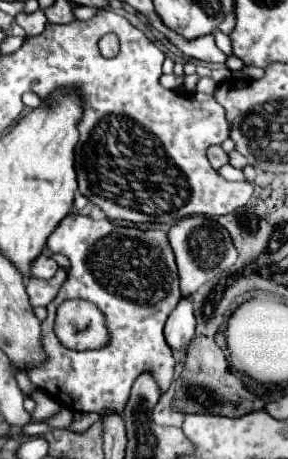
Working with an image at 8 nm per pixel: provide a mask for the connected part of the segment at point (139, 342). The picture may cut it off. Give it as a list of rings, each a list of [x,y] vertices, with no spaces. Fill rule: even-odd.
[[[69,214],[49,236],[47,248],[67,256],[71,270],[59,294],[47,306],[47,318],[41,324],[41,332],[49,360],[29,368],[27,374],[31,382],[61,402],[61,406],[73,412],[97,412],[99,416],[105,416],[109,410],[121,414],[133,382],[145,372],[155,378],[161,394],[165,394],[173,380],[175,358],[165,344],[163,326],[181,300],[177,264],[167,234],[157,228],[143,232],[109,220]],[[67,298],[85,298],[101,308],[109,320],[109,346],[87,352],[63,348],[53,332],[53,318],[57,306]]]

